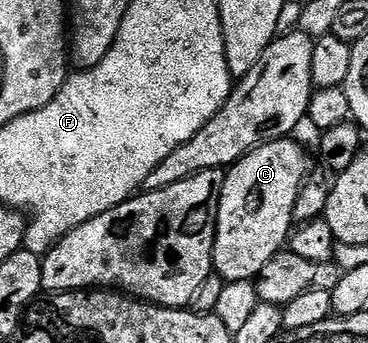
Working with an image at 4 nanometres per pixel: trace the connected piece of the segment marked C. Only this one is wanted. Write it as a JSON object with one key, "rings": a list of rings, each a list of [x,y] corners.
{"rings":[[[291,137],[279,138],[273,142],[263,142],[248,154],[243,154],[237,162],[227,167],[224,183],[220,189],[220,203],[216,213],[216,239],[212,249],[212,268],[225,283],[253,280],[260,275],[262,268],[270,264],[273,256],[281,253],[294,229],[294,200],[304,179],[309,175],[308,158],[298,143]]]}

